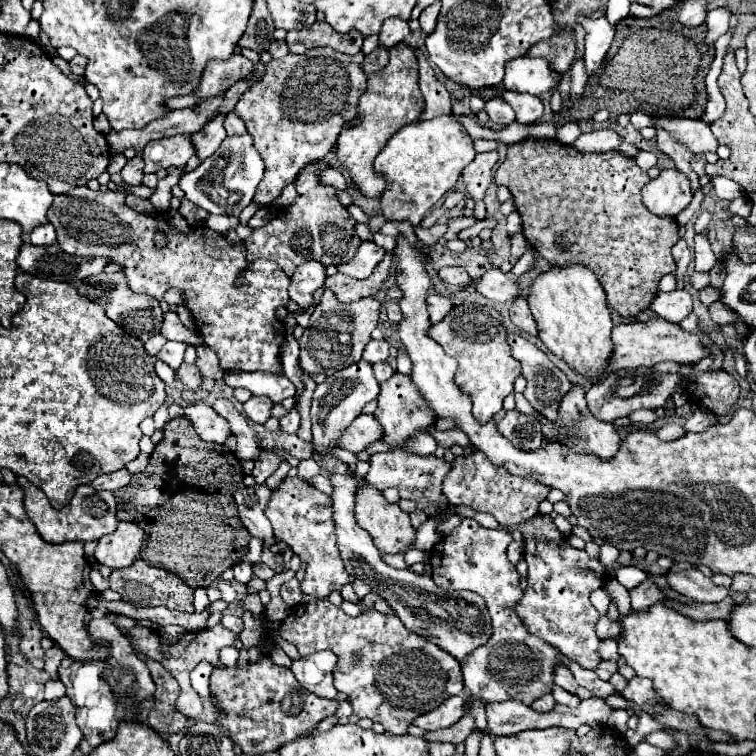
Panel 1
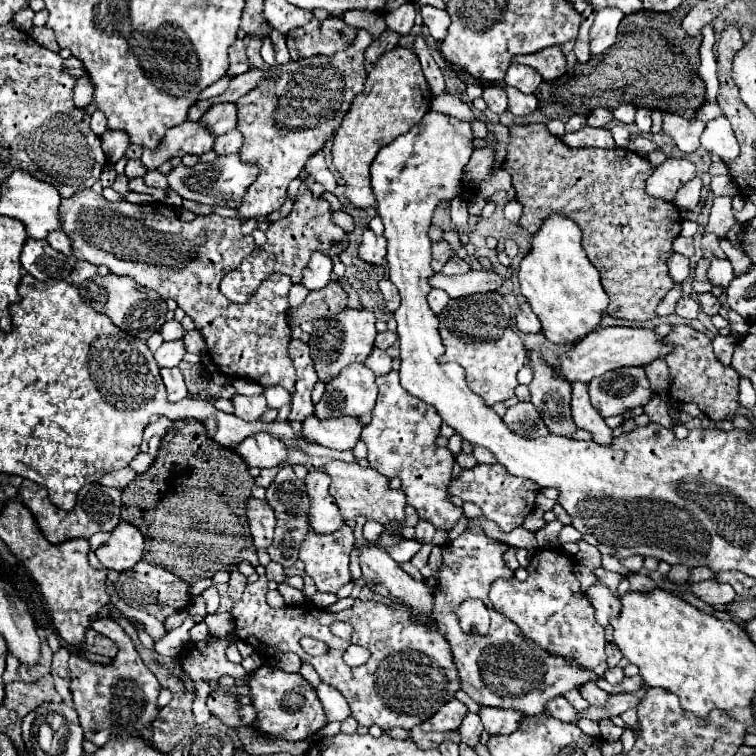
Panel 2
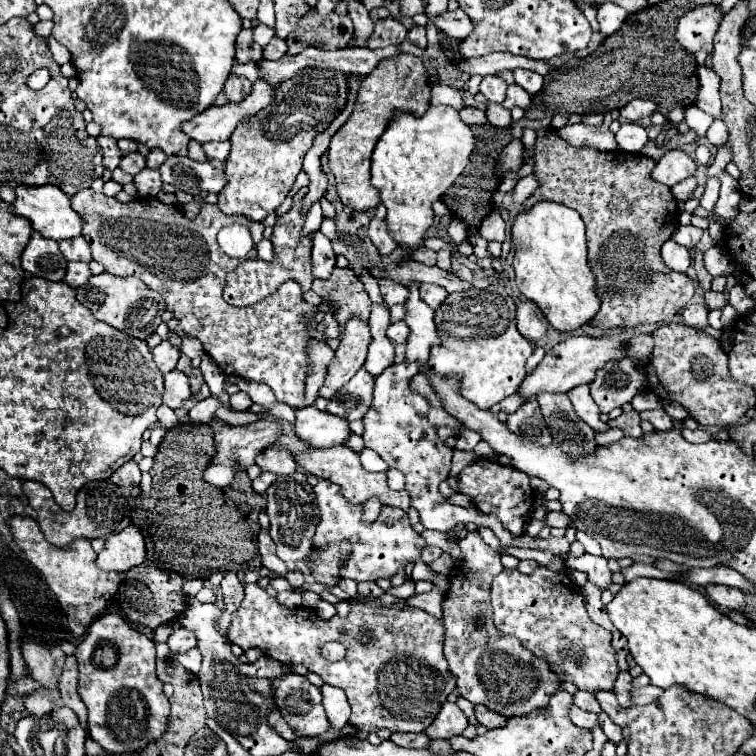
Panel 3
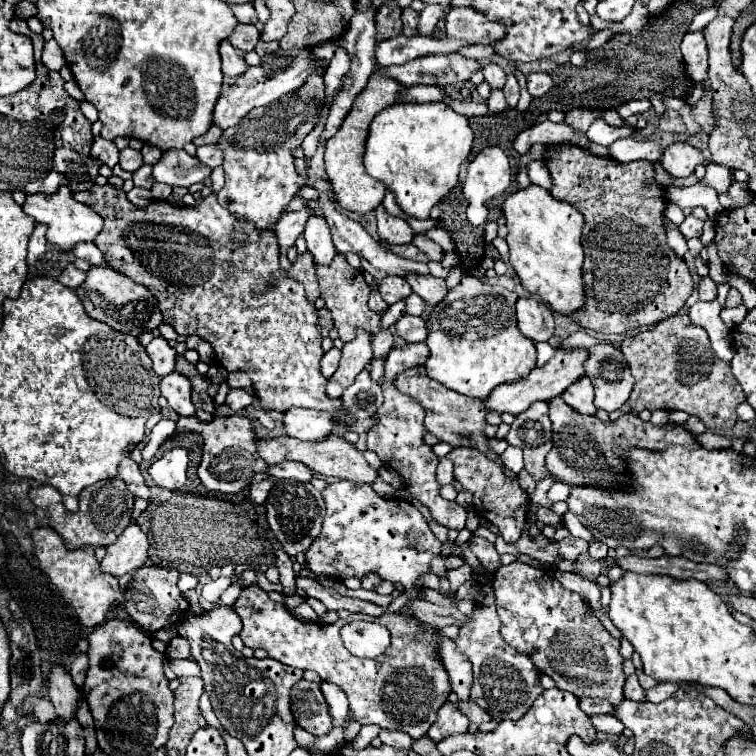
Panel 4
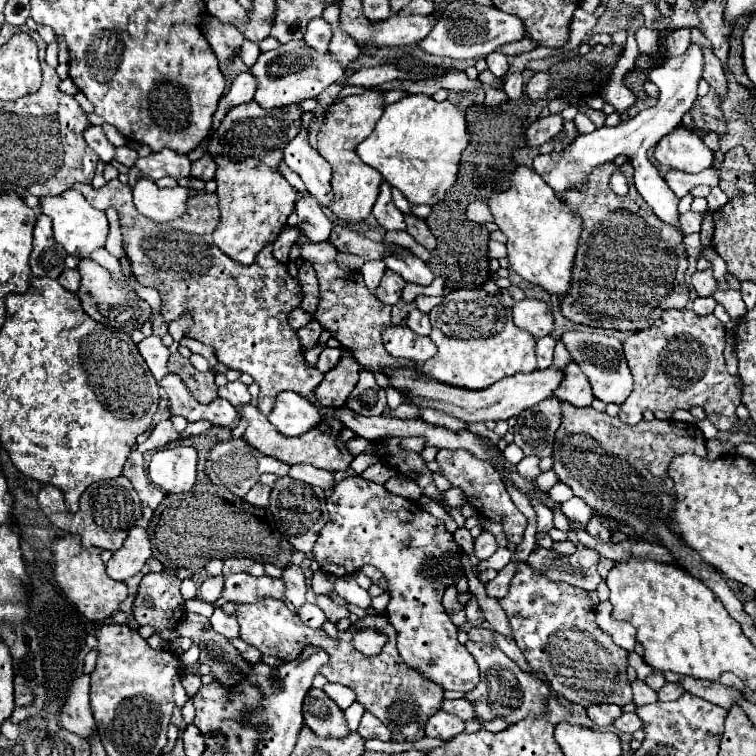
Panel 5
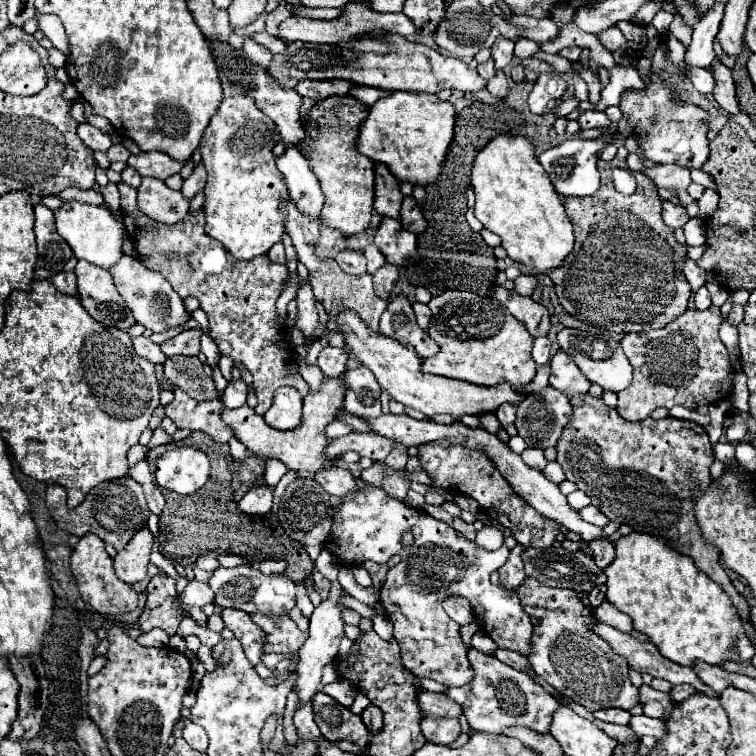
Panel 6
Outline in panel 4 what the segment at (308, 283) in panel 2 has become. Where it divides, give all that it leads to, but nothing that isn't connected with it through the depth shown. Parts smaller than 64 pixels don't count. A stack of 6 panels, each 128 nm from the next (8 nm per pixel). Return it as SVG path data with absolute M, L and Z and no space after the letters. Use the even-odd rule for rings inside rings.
M310 216L304 226L304 238L308 244L308 252L314 256L316 264L330 264L336 254L332 244L332 234L328 222L322 216Z

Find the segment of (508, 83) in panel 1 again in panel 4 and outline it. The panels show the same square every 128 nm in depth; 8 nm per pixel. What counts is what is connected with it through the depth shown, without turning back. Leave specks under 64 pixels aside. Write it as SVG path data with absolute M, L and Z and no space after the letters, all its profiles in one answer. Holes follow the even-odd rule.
M536 72L528 74L528 92L530 96L544 96L552 88L552 78L548 74Z

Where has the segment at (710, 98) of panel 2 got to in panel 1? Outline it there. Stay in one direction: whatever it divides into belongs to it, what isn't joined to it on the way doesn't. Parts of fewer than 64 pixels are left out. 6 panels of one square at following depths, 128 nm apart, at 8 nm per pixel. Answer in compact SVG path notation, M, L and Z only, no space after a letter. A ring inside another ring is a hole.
M718 8L718 10L710 10L708 12L708 18L706 18L706 26L708 26L708 32L706 32L706 44L712 48L716 44L716 40L728 32L728 18L730 18L730 12L728 8Z

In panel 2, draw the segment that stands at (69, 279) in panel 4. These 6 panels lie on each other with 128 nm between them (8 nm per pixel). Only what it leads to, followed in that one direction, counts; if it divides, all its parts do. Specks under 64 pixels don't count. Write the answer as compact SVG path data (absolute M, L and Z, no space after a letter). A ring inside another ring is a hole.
M80 260L80 262L76 262L70 278L72 278L72 284L80 286L84 280L88 280L94 274L96 274L96 266L90 264L90 262L86 262L86 260Z

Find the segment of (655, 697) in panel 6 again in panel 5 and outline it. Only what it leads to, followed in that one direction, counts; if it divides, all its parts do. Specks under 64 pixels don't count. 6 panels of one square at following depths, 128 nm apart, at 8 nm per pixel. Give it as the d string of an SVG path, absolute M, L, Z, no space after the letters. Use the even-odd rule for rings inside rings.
M642 680L632 682L632 690L634 690L634 704L652 704L658 700L658 694L648 688Z

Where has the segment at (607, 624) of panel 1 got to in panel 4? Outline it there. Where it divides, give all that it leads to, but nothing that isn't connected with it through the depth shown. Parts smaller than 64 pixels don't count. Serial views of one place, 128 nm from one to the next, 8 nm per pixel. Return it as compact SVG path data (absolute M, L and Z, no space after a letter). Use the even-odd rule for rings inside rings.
M596 538L596 540L592 540L592 542L590 542L590 550L588 550L588 552L590 552L590 556L592 556L592 558L602 560L602 558L606 558L606 556L608 556L608 546L606 546L602 540L598 540L598 538Z

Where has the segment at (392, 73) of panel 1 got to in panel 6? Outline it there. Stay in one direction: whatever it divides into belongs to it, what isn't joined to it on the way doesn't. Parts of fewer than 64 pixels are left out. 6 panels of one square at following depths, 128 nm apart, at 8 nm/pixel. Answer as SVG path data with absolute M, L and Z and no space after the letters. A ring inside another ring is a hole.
M348 94L328 96L328 100L316 102L302 118L302 128L306 134L302 154L306 156L314 176L320 180L322 192L326 196L320 222L328 228L344 232L344 236L356 236L370 226L370 212L374 202L374 162L356 152L358 126L366 116L368 106Z

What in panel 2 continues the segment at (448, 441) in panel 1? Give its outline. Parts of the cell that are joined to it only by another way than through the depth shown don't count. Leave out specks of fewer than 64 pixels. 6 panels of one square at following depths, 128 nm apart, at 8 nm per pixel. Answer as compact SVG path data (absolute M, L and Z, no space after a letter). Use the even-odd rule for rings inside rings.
M474 445L473 455L475 456L477 463L495 464L497 462L494 455L486 448Z

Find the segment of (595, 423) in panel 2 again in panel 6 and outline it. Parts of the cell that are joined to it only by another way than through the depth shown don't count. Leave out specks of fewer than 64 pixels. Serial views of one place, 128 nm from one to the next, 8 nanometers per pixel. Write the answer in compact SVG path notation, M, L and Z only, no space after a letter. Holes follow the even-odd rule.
M558 350L552 360L550 360L550 386L564 392L566 396L574 396L574 394L584 394L590 390L590 382L588 378L580 372L580 368L576 368L574 360L568 358L562 350Z

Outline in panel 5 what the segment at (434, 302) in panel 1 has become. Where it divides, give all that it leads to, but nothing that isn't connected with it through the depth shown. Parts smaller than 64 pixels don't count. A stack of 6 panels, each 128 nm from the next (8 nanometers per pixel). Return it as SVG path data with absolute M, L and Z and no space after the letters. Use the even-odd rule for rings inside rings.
M384 242L384 244L392 246L392 252L388 256L384 256L386 268L400 274L406 282L430 284L434 280L434 274L430 272L428 264L424 260L420 260L412 250L398 246L398 244L392 244L392 242Z

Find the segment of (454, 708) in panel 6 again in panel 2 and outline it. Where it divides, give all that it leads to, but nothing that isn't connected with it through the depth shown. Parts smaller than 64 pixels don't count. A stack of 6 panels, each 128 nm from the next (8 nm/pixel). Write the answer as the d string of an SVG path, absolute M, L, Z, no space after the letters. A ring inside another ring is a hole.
M482 706L478 714L480 714L480 720L488 734L512 734L518 728L520 720L524 718L524 714L514 708L504 710L504 708Z

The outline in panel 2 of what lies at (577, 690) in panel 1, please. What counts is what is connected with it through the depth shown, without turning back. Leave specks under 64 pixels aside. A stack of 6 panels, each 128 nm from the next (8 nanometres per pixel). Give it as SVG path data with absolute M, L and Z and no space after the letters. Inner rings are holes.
M586 682L580 692L582 692L582 696L584 696L592 706L604 706L606 700L608 700L608 696L610 696L608 692L600 690L594 682Z

